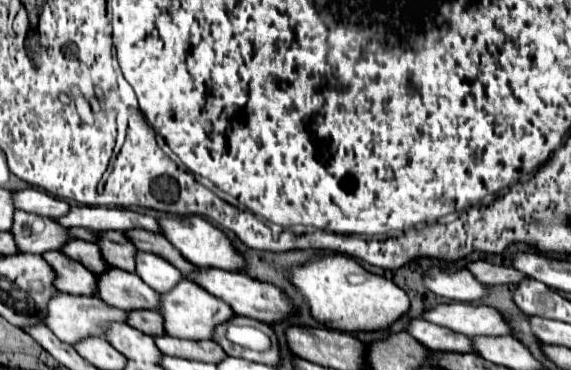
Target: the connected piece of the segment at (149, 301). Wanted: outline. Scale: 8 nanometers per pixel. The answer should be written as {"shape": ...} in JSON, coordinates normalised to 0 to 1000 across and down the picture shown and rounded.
{"shape":[[[191,727],[170,754],[173,754],[170,803],[191,819],[194,830],[208,830],[219,841],[236,835],[278,841],[282,830],[282,792],[250,765],[250,754],[243,754],[240,738]]]}

